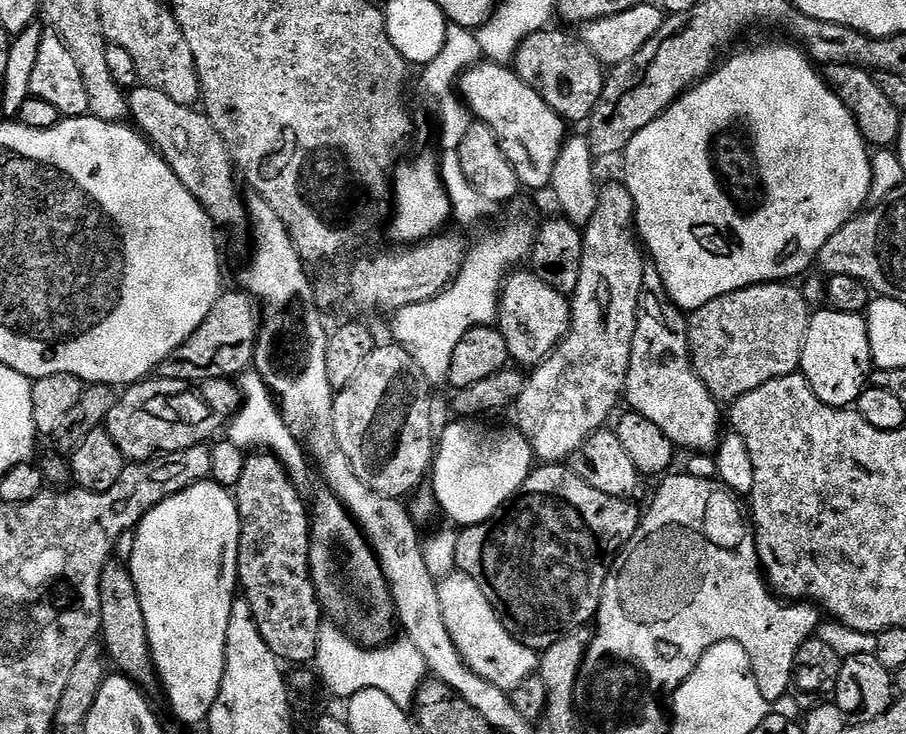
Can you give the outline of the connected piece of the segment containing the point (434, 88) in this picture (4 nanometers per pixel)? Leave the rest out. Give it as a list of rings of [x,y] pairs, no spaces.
[[[457,24],[447,28],[446,41],[436,58],[423,67],[422,86],[424,98],[428,102],[429,110],[437,117],[440,144],[446,150],[459,151],[461,142],[465,138],[470,126],[474,123],[472,112],[469,111],[463,99],[456,95],[456,83],[468,69],[481,61],[481,47],[475,33]]]

